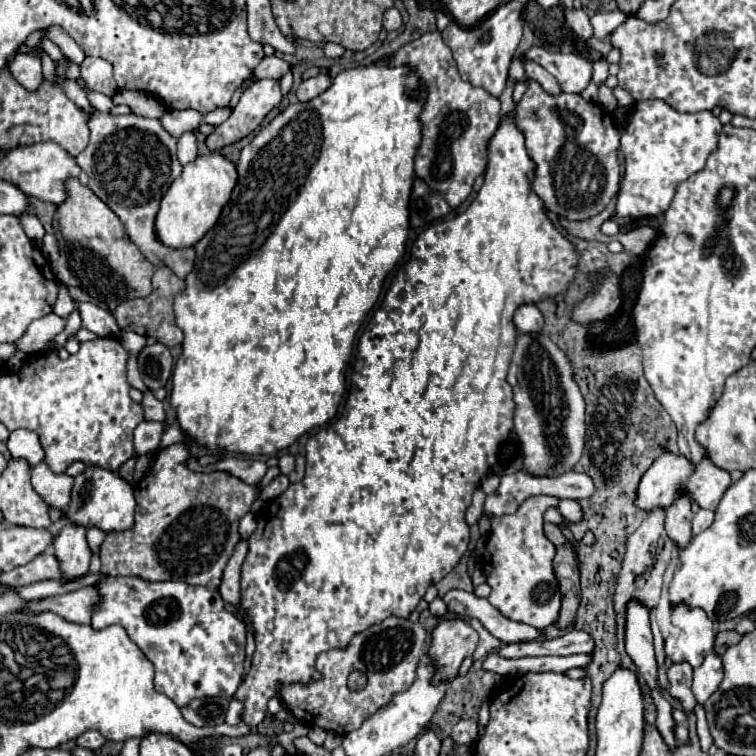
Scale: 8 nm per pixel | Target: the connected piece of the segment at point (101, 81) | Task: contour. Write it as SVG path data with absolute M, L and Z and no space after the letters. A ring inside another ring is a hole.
M85 57L79 65L81 75L77 83L83 91L99 91L107 97L113 97L117 93L117 83L113 81L113 65L101 57Z

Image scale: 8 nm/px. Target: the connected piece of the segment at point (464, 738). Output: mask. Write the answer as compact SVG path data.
M461 719L453 727L453 733L451 733L451 739L457 745L469 745L475 737L477 737L477 721L473 721L473 719Z

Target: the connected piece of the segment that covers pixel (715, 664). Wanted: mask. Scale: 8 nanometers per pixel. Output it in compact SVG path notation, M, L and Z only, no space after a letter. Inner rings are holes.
M709 653L705 657L703 665L699 665L693 671L693 693L695 693L697 701L705 703L709 699L709 695L713 695L717 691L721 681L723 681L721 657L717 653Z

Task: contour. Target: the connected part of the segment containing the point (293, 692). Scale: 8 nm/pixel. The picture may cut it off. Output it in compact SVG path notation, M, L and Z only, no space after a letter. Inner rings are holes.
M387 617L385 621L371 625L369 629L357 633L345 649L329 649L325 653L319 653L315 669L321 673L321 677L313 679L305 685L301 685L301 683L277 685L279 699L297 719L305 721L307 725L317 725L317 727L337 733L337 735L351 733L351 731L359 729L365 719L369 719L373 713L377 713L377 709L381 709L381 705L387 705L393 699L393 695L409 689L409 685L417 677L417 673L415 673L417 661L419 661L421 653L425 651L425 641L427 641L427 631L421 623L411 623L409 619L401 619L401 617ZM351 671L363 671L367 675L367 685L361 691L351 691L347 687L347 677Z

